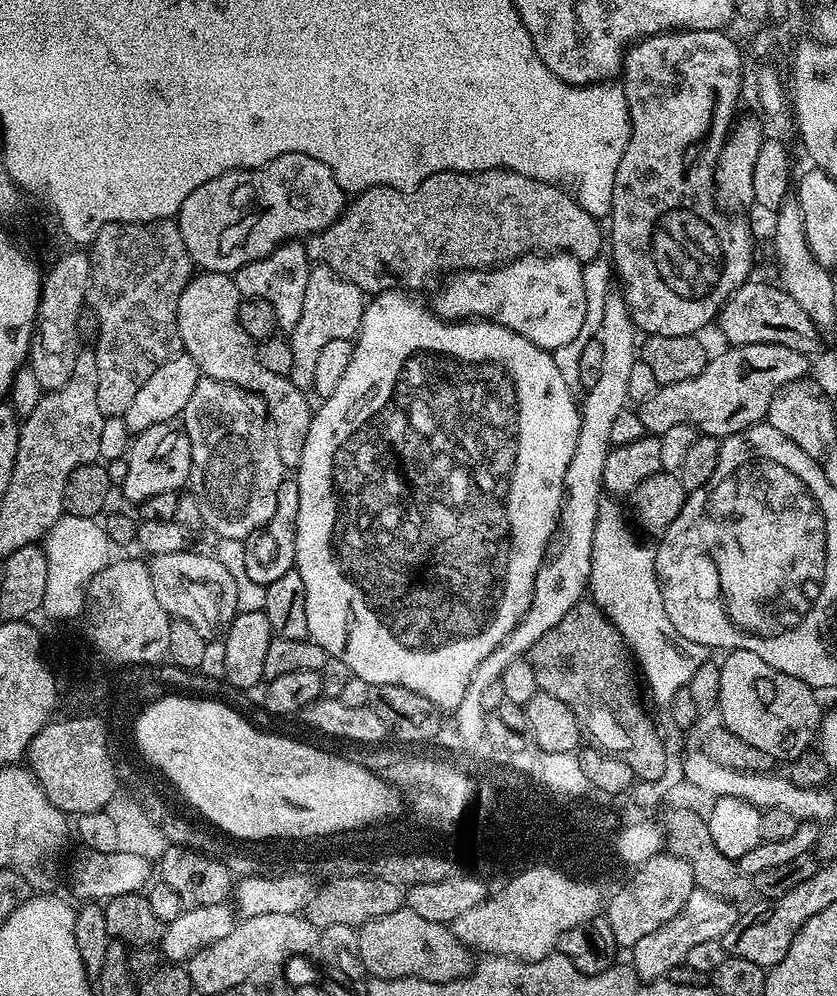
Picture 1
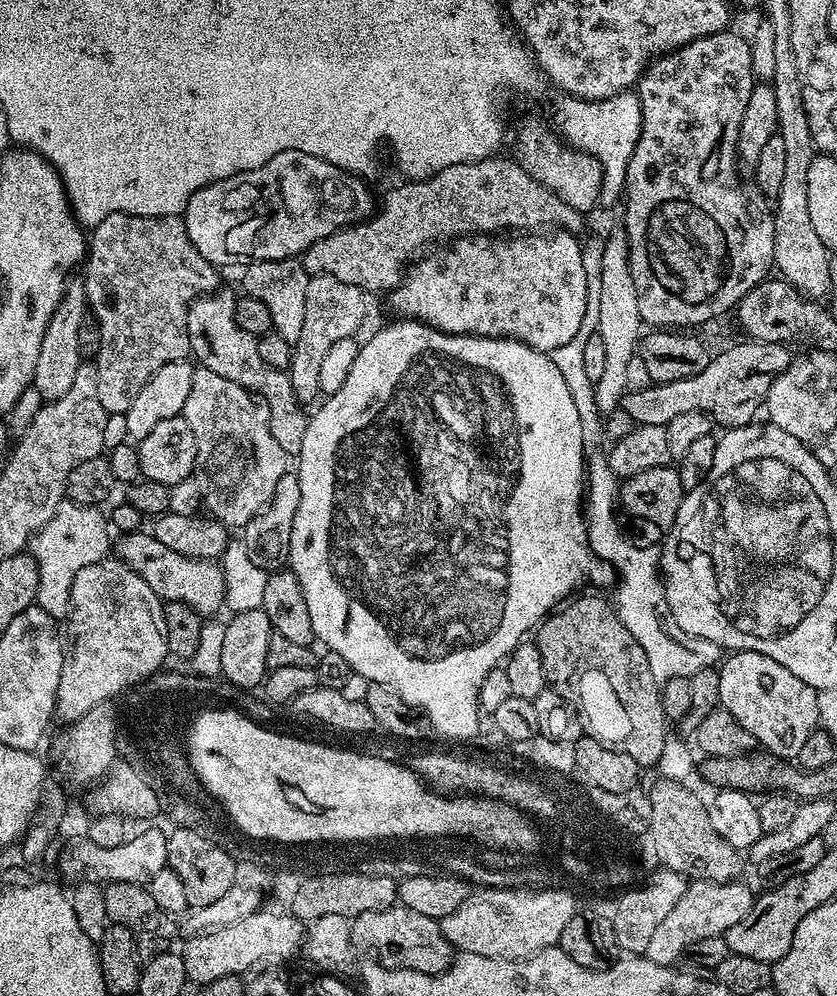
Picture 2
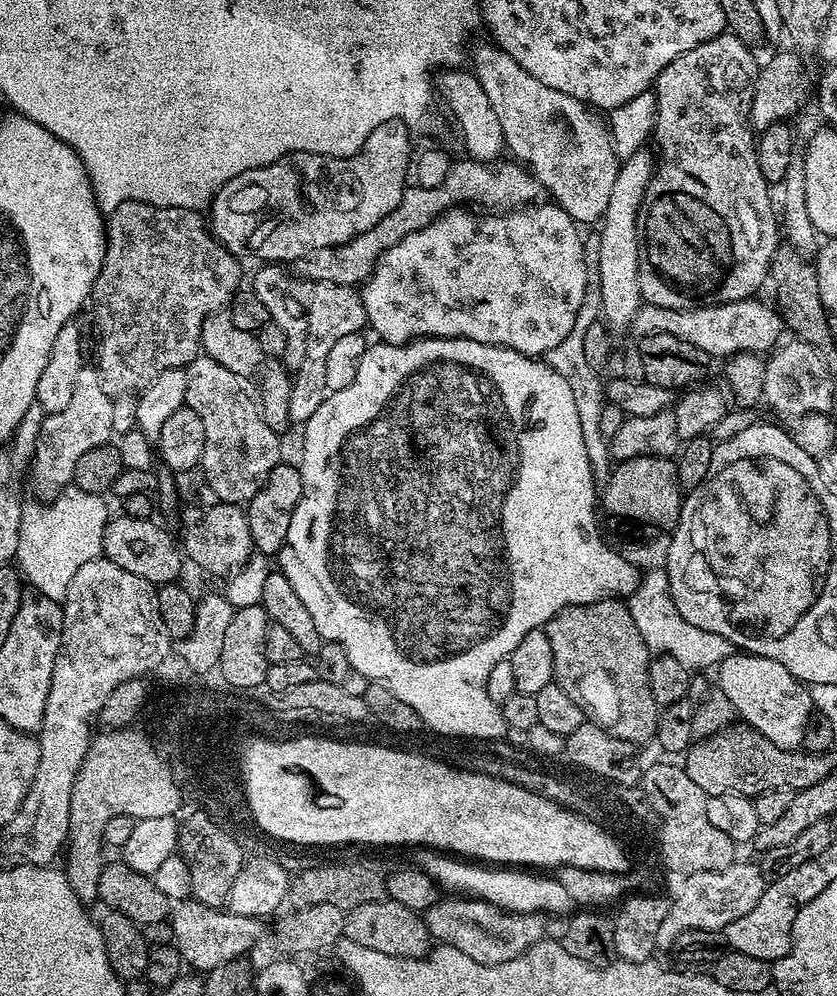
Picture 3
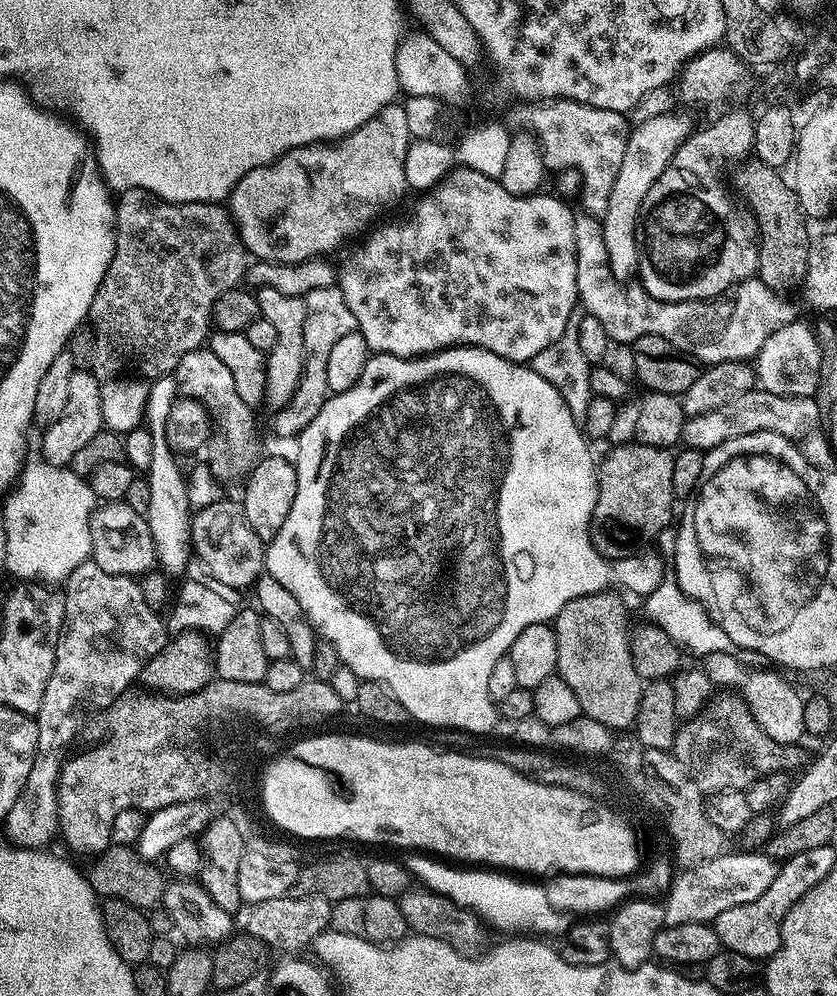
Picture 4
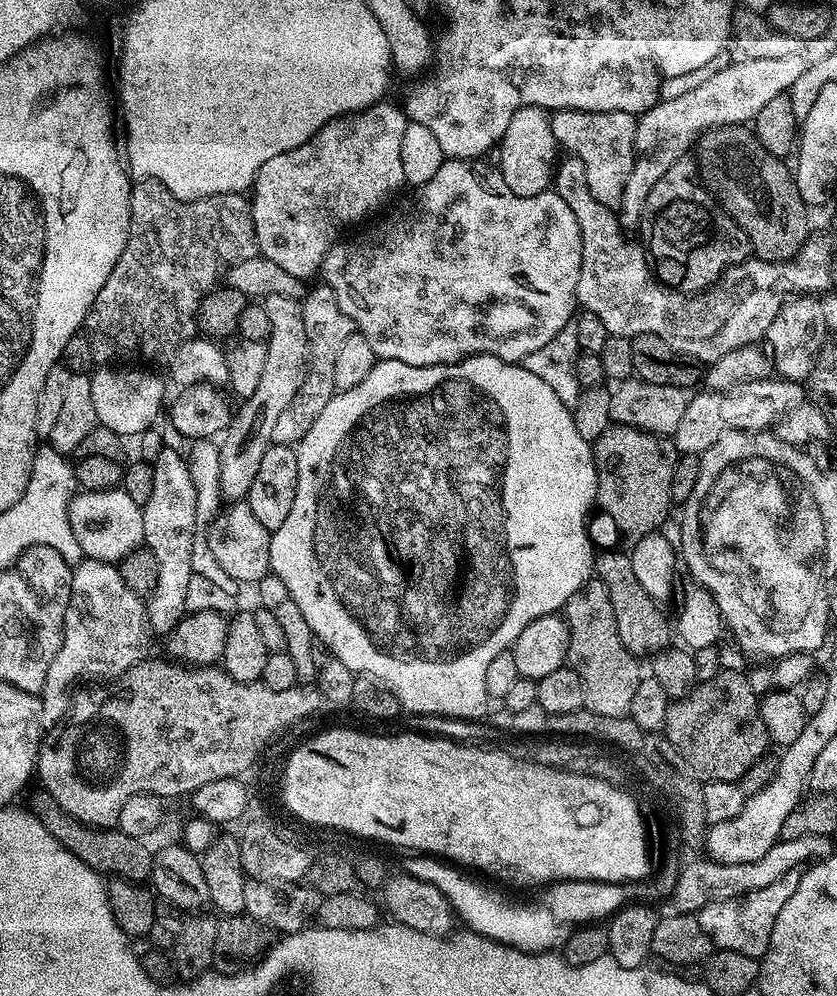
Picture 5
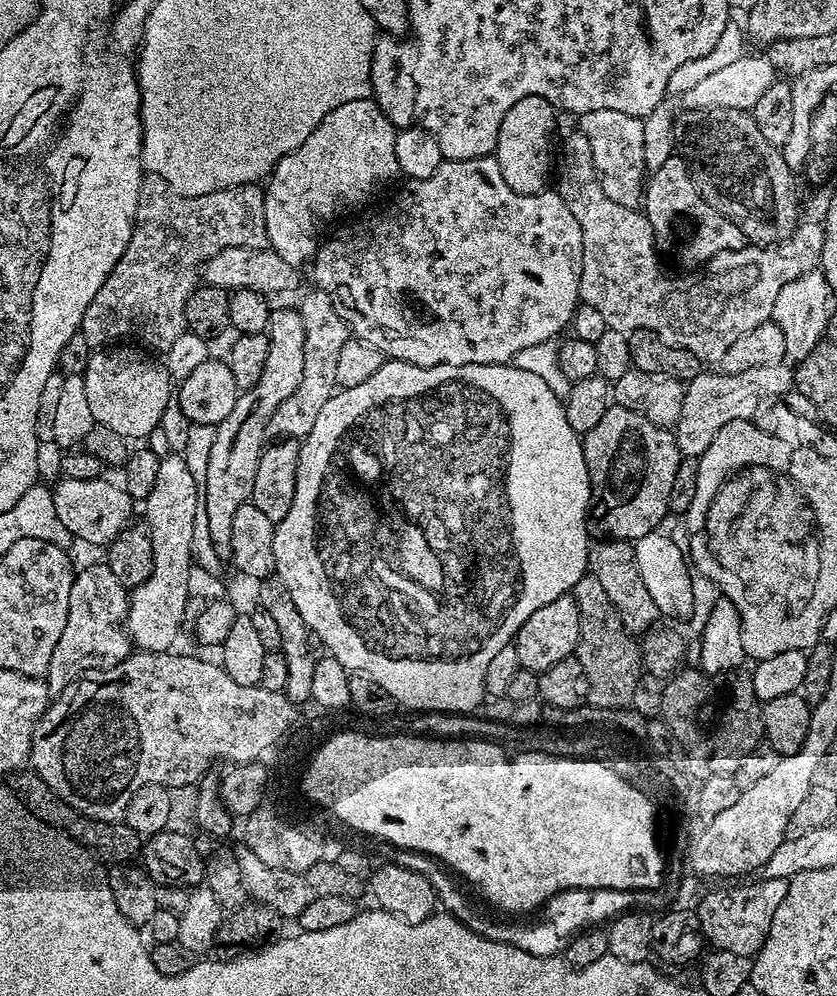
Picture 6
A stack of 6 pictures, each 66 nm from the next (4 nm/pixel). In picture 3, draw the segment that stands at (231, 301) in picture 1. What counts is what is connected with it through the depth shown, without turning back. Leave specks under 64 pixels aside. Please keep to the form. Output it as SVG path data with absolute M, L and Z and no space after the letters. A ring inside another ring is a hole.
M221 310L204 319L200 346L203 355L209 356L219 365L226 367L251 389L270 430L277 434L284 434L284 431L290 428L288 411L292 382L289 369L277 357L263 352L262 346L258 346L258 338L255 334L238 330L238 326L234 326L232 321L231 311Z

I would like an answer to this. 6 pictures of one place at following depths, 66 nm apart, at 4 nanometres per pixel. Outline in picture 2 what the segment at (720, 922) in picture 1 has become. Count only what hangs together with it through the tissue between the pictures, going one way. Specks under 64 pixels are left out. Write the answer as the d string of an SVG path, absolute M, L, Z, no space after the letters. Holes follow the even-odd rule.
M739 879L725 884L692 880L682 898L678 898L678 906L674 906L674 910L670 910L670 914L666 914L664 921L654 930L643 955L655 964L672 966L683 952L685 955L694 946L694 942L702 942L702 938L723 936L730 926L734 926L734 922L742 922L742 918L750 914L754 892L740 883Z

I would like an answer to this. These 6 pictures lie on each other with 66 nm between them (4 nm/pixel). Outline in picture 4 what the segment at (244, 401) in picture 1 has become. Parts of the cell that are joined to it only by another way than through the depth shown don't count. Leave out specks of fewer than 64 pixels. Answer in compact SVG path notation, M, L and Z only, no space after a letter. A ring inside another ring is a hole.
M201 346L190 351L179 362L174 373L179 393L187 399L197 400L211 417L217 432L208 446L208 467L220 482L241 481L261 459L260 444L256 440L256 420L253 407L242 401L234 383L234 376L209 347Z

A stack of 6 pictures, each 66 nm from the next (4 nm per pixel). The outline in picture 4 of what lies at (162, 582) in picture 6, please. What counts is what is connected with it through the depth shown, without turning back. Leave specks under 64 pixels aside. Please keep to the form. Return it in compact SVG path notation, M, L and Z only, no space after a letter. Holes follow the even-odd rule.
M157 418L150 424L150 431L154 438L154 455L146 473L150 486L150 510L146 517L150 534L153 535L153 544L156 547L156 556L161 569L169 577L183 577L193 555L191 542L191 520L194 509L188 500L189 481L186 479L185 469L180 469L177 453L166 442L164 421Z

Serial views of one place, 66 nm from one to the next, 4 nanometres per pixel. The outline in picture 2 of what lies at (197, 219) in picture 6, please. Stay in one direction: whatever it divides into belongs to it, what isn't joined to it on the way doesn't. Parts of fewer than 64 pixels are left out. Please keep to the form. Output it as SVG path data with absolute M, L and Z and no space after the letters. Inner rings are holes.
M115 212L91 229L83 261L84 298L102 330L102 346L94 358L98 370L98 402L110 414L126 413L138 398L138 390L166 366L166 362L188 360L192 347L188 333L188 307L199 296L217 291L221 283L217 265L206 262L194 248L180 216L131 216Z

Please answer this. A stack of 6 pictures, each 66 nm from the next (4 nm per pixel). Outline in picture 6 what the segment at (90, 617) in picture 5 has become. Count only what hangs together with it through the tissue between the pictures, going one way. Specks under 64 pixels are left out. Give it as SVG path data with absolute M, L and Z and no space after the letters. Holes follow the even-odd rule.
M107 563L92 564L75 573L73 589L70 590L69 616L65 629L50 654L46 673L49 693L57 696L70 681L83 676L92 668L107 668L109 664L122 662L133 651L134 645L128 635L129 589L116 577Z

